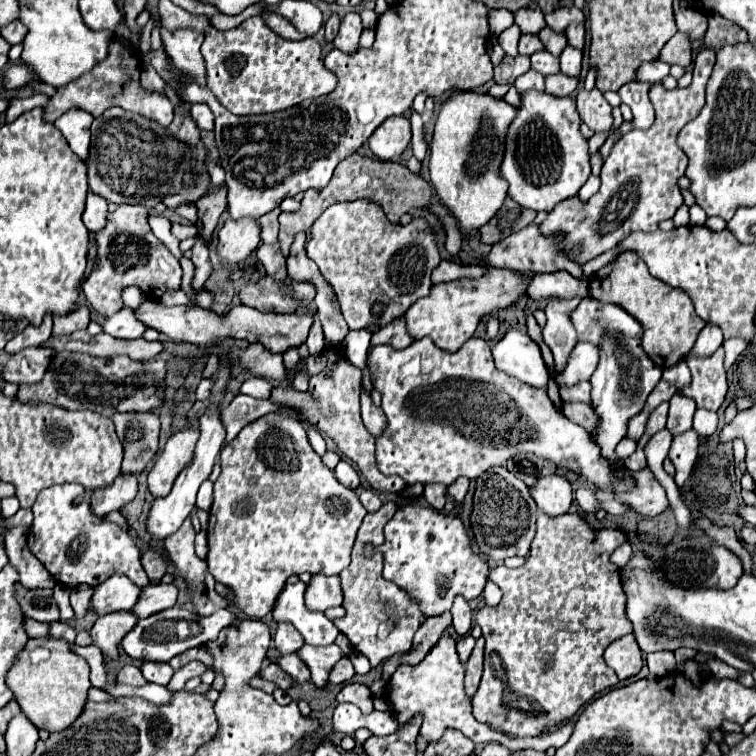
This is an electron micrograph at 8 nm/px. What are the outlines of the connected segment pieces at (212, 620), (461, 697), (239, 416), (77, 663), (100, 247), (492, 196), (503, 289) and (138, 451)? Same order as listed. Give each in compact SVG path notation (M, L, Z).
M171 607L165 609L161 613L155 613L147 619L139 619L137 625L121 639L121 647L123 651L133 657L133 659L141 659L141 661L169 661L175 655L181 655L187 649L193 649L197 645L209 643L213 639L217 639L219 631L227 625L231 625L231 621L235 620L235 612L232 609L219 609L207 617L201 617L189 609L181 609L181 607Z
M445 631L445 635L439 639L437 647L433 647L433 651L429 651L429 655L417 663L417 665L401 665L387 687L387 699L391 703L391 709L397 717L399 723L407 723L417 711L423 713L423 725L421 725L421 737L425 737L427 741L435 741L443 735L445 729L457 729L461 731L465 737L469 737L473 743L477 745L485 745L485 743L501 743L511 751L519 751L519 749L535 749L535 751L547 751L547 747L563 747L571 733L573 733L573 723L565 723L565 727L547 733L547 735L539 735L539 737L525 737L525 739L513 739L507 737L479 721L475 721L475 717L471 715L471 699L465 693L465 685L463 685L463 677L465 677L465 667L459 663L457 657L457 649L455 649L455 639Z
M237 395L223 411L221 411L221 419L225 423L227 429L227 437L225 437L225 445L229 441L233 441L237 437L237 433L249 425L251 421L277 411L277 405L273 405L271 401L261 401L261 399L253 399L249 395Z
M55 637L29 639L9 669L5 683L15 693L15 699L29 721L37 729L47 729L49 733L67 729L77 715L81 715L91 687L87 661L75 655L65 639Z
M119 205L107 215L107 225L95 233L97 261L89 277L83 281L83 293L93 309L101 315L113 315L113 293L121 293L129 285L137 285L145 295L159 299L167 289L181 287L179 259L151 233L147 223L147 207Z
M455 91L439 113L431 143L431 183L443 205L459 219L463 229L479 229L501 207L507 197L507 183L499 177L505 131L515 107L485 93Z
M489 269L479 279L455 279L449 283L437 283L431 287L431 293L427 297L419 299L407 309L405 329L413 339L423 339L429 335L439 349L455 353L473 335L483 315L505 309L515 303L521 295L525 295L527 285L529 279L513 271L499 269Z
M115 413L117 437L123 445L123 473L141 473L153 459L159 443L161 421L157 413Z

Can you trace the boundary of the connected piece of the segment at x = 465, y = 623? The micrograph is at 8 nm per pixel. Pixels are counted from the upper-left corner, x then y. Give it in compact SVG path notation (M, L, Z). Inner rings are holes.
M459 597L459 599L453 603L451 613L453 613L453 629L455 629L455 633L457 633L459 637L467 635L469 629L471 629L471 623L473 623L473 613L471 613L471 609L469 609L469 603L465 603L465 599Z

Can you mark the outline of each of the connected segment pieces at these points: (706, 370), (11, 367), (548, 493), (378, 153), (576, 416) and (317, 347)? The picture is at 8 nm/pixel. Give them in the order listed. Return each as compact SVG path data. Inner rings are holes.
M719 347L709 357L687 357L691 369L691 383L681 391L681 395L693 399L697 407L717 411L727 393L727 379L723 369L723 349Z
M31 347L15 353L3 367L1 377L9 383L37 383L49 367L53 351L45 347Z
M559 473L537 479L537 483L529 491L531 491L531 497L535 499L537 507L543 513L547 513L549 517L567 513L567 509L571 507L571 501L573 501L573 489L571 489L569 481Z
M405 117L385 119L369 137L369 149L381 161L395 161L411 141L411 125Z
M563 401L561 411L563 411L563 415L565 415L569 421L585 427L587 431L593 431L593 427L597 425L597 415L593 415L593 409L589 407L589 403L581 403L581 401L565 403L565 401Z
M317 319L317 323L313 323L313 331L309 333L307 337L307 349L309 349L309 355L311 357L318 357L323 349L323 343L325 343L325 337L321 335L321 323Z

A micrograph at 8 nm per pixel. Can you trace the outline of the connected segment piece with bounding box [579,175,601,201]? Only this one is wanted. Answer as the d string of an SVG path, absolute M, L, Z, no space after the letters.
M591 175L589 181L581 187L581 191L579 191L579 199L581 199L581 201L587 201L591 195L595 195L595 193L599 191L599 183L601 183L599 177L593 177L593 175Z

